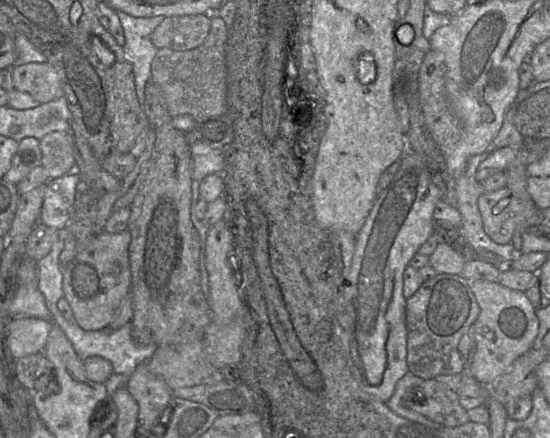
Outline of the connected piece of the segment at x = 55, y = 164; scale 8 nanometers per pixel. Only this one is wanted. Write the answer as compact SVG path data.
M52 132L39 140L39 143L42 166L48 178L54 179L76 172L72 140L67 132Z

